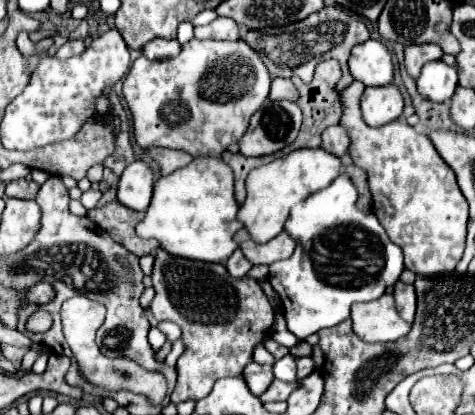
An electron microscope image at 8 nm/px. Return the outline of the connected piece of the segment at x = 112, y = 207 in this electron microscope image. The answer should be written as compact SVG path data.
M110 201L102 207L96 207L88 211L88 217L106 233L110 233L120 245L124 245L130 253L142 257L152 253L158 247L156 239L142 239L136 235L136 225L140 219L144 219L144 213L136 213L128 209L126 205L120 205L120 201Z

